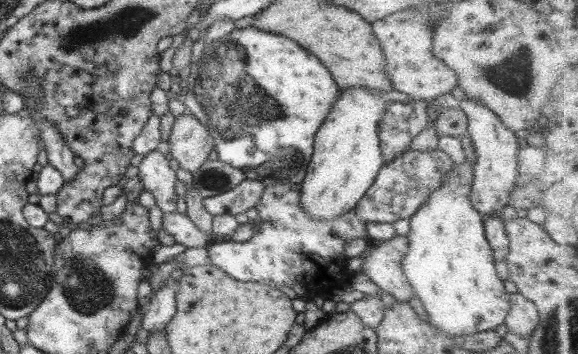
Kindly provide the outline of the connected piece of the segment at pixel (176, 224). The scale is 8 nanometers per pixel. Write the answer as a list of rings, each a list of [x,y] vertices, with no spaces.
[[[177,211],[164,213],[162,216],[162,228],[165,229],[177,243],[184,244],[189,248],[206,247],[207,242],[212,239],[212,234],[203,232],[197,228],[191,219],[183,213]]]

